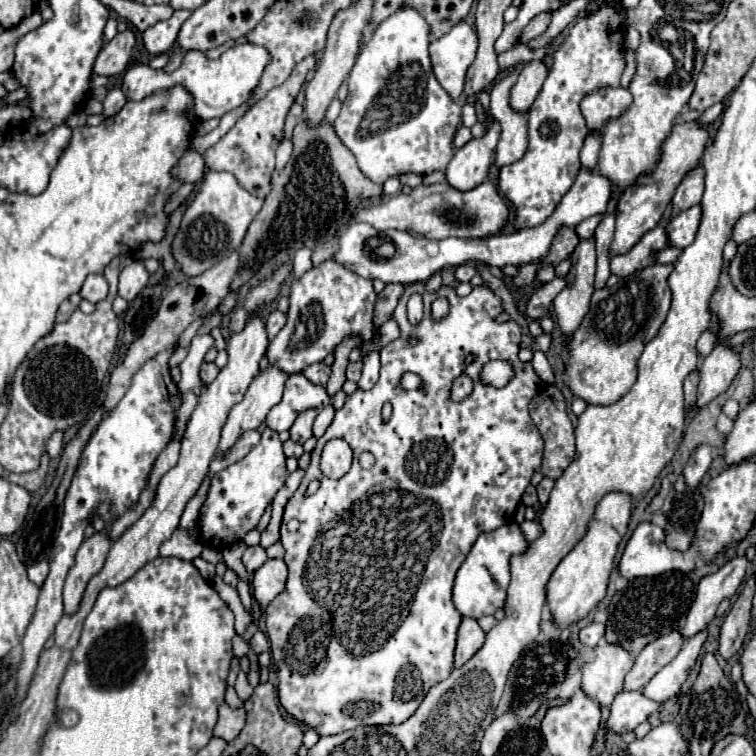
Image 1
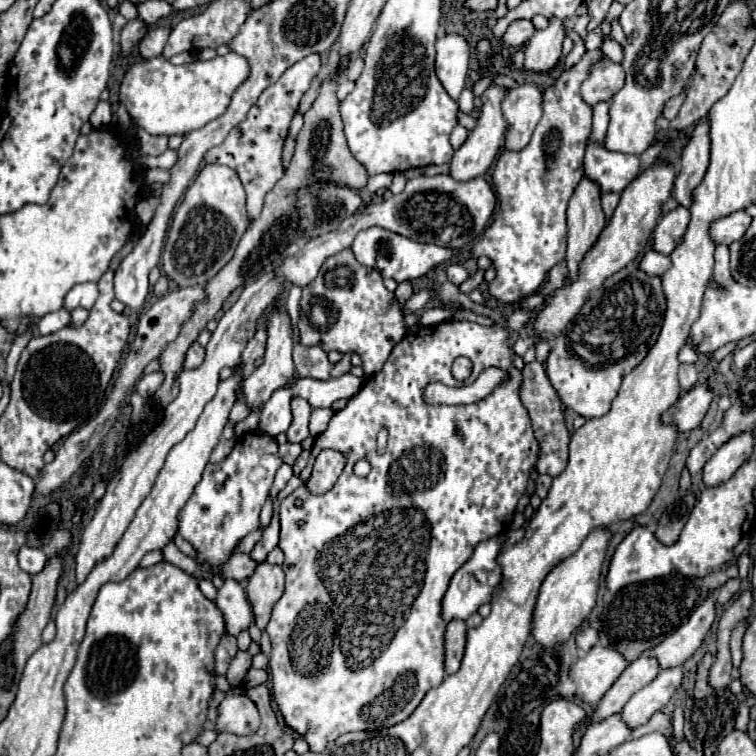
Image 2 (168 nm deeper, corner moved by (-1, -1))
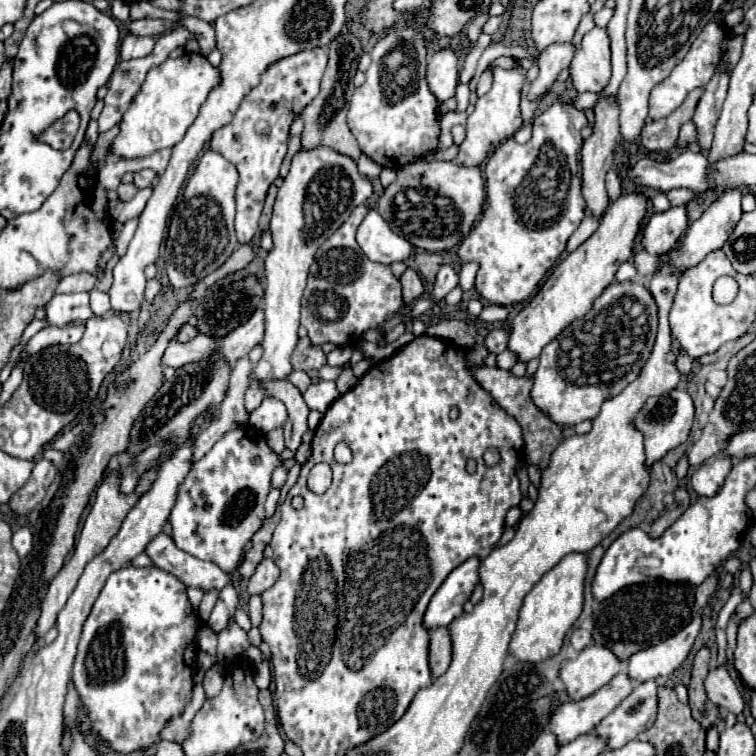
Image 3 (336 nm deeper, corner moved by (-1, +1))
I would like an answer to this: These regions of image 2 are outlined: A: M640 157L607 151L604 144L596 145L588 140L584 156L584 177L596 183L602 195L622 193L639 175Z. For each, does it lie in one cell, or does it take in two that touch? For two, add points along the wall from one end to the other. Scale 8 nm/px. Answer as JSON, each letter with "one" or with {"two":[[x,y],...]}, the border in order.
{"A":"one"}

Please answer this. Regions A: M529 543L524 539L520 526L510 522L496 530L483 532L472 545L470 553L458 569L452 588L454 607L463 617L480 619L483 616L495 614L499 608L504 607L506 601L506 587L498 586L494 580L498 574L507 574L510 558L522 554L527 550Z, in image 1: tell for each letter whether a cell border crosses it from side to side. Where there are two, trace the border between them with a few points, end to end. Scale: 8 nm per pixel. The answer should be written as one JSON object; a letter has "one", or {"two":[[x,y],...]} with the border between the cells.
{"A":"one"}

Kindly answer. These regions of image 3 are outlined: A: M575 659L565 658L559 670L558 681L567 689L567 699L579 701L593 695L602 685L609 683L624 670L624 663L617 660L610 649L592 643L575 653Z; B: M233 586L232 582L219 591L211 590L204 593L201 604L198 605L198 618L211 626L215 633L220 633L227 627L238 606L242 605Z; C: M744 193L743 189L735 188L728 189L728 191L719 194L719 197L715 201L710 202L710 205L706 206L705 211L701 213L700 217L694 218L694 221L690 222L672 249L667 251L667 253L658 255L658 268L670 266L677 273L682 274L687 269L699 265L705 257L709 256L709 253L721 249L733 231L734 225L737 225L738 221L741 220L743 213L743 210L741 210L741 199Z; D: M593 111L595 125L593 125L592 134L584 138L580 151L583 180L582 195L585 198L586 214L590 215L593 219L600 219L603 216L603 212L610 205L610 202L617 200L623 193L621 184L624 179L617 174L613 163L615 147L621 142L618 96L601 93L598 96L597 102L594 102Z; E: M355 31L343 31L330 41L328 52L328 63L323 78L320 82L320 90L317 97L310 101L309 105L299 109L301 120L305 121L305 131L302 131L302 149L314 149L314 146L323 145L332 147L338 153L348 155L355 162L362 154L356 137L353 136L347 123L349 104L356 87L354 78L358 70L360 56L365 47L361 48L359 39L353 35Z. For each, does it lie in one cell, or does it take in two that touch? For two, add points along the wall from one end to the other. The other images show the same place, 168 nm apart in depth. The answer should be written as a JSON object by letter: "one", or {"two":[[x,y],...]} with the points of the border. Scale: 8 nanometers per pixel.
{"A":"one","B":{"two":[[218,591],[216,601],[208,614],[207,622]]},"C":"one","D":{"two":[[613,168],[605,174],[605,189],[610,201]]},"E":"one"}

